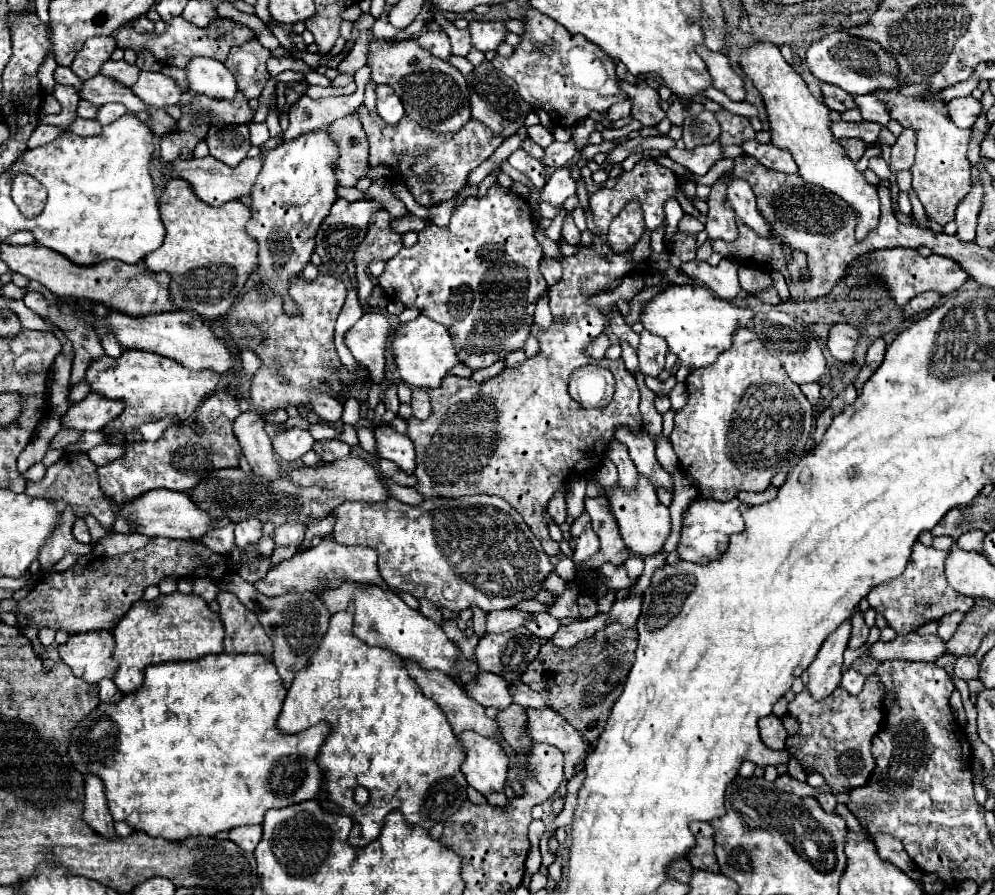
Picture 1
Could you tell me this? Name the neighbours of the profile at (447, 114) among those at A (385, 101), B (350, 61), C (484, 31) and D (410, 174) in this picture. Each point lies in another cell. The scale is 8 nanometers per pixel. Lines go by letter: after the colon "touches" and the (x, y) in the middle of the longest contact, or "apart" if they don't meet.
A: touches (396, 94)
B: touches (369, 49)
C: apart
D: touches (432, 130)

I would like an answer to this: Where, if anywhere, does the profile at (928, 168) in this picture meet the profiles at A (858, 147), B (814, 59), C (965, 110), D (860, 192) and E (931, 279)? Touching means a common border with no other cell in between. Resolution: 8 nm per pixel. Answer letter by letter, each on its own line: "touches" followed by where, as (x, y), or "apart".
A: apart
B: touches (885, 88)
C: touches (953, 121)
D: apart
E: apart

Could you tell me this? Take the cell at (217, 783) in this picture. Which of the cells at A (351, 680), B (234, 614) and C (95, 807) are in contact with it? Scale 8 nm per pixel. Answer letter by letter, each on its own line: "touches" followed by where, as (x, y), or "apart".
A: touches (303, 730)
B: touches (248, 653)
C: touches (103, 791)

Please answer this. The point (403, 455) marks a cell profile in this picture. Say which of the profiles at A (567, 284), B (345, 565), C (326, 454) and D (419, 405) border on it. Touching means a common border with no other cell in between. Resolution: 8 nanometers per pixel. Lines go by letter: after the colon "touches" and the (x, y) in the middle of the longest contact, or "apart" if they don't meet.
A: touches (414, 451)
B: apart
C: apart
D: apart

